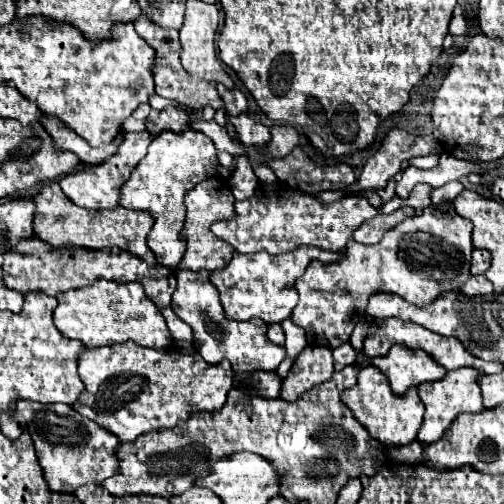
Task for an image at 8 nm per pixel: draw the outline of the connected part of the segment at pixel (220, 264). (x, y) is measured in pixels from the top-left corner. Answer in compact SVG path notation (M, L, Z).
M213 178L205 180L205 182L199 182L195 188L191 188L187 192L185 204L187 204L187 220L185 220L185 226L181 230L181 236L187 242L187 250L183 254L183 260L177 264L175 272L179 272L179 270L215 272L215 270L225 268L225 264L229 264L235 250L233 250L231 244L225 244L217 236L213 236L213 232L209 228L217 220L227 220L227 218L237 216L235 214L235 196L233 196L229 184L223 182L223 180L213 180Z

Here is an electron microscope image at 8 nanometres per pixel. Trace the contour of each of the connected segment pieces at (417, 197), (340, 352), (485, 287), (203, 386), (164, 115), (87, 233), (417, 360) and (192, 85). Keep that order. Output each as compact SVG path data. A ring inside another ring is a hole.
M417 184L417 188L413 188L411 196L405 202L407 202L407 206L413 206L417 212L421 212L423 208L431 206L431 192L433 192L433 186Z
M347 342L347 344L341 344L341 348L335 348L333 350L333 360L335 360L335 370L345 368L347 364L355 364L355 350L353 350L353 346Z
M471 276L467 282L465 282L465 286L461 288L461 292L465 294L465 296L483 296L485 292L493 292L493 284L485 278L485 276Z
M131 340L115 346L85 348L79 356L79 376L85 382L85 392L81 394L81 400L73 404L73 408L81 416L95 420L97 424L113 432L121 442L133 442L139 434L151 430L175 428L175 424L187 420L187 414L191 412L219 410L233 386L233 368L225 360L221 364L209 364L201 358L201 354L183 354L177 348L141 348Z
M169 106L167 110L159 112L157 118L147 118L147 132L153 132L153 134L159 134L163 130L175 130L175 132L181 132L185 126L189 126L189 120L193 116L189 112L181 114L177 112L173 106Z
M49 182L47 186L43 186L43 190L33 198L33 202L37 206L35 222L33 222L35 234L55 248L59 248L61 244L75 244L75 246L85 246L93 250L117 246L117 248L125 248L127 252L141 256L147 264L153 264L153 266L159 264L155 254L147 246L147 234L151 232L153 222L155 222L149 210L131 210L131 208L119 206L109 212L89 212L69 202L57 182Z
M397 344L397 348L391 348L385 360L371 360L371 364L385 372L395 394L405 394L407 388L419 386L423 382L441 380L447 372L427 352L411 350L401 344Z
M137 18L135 20L135 30L145 42L157 52L155 56L155 66L153 66L153 76L155 76L155 92L163 98L175 100L179 104L185 104L189 110L199 110L203 106L213 106L213 108L223 108L223 102L217 94L217 88L211 82L199 80L191 76L179 62L181 54L181 42L179 42L179 32L177 30L163 30L157 24L153 24L149 18Z

